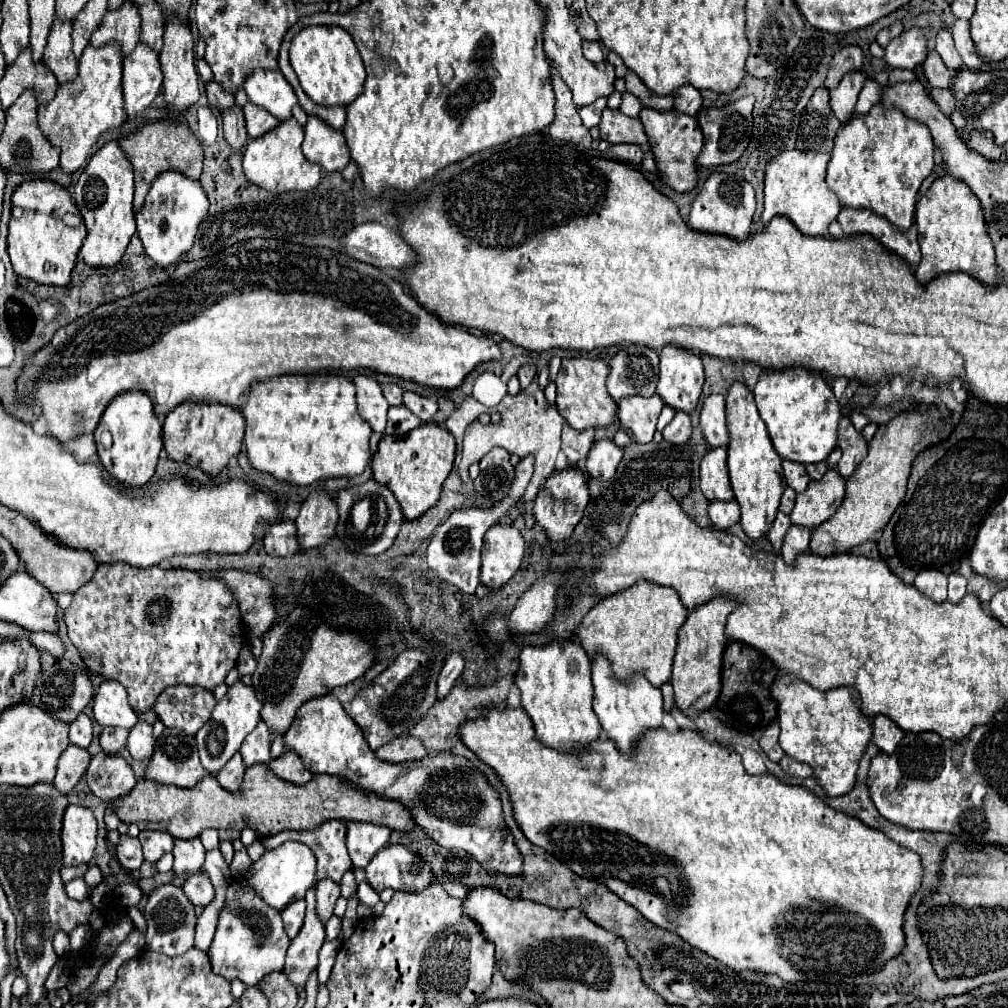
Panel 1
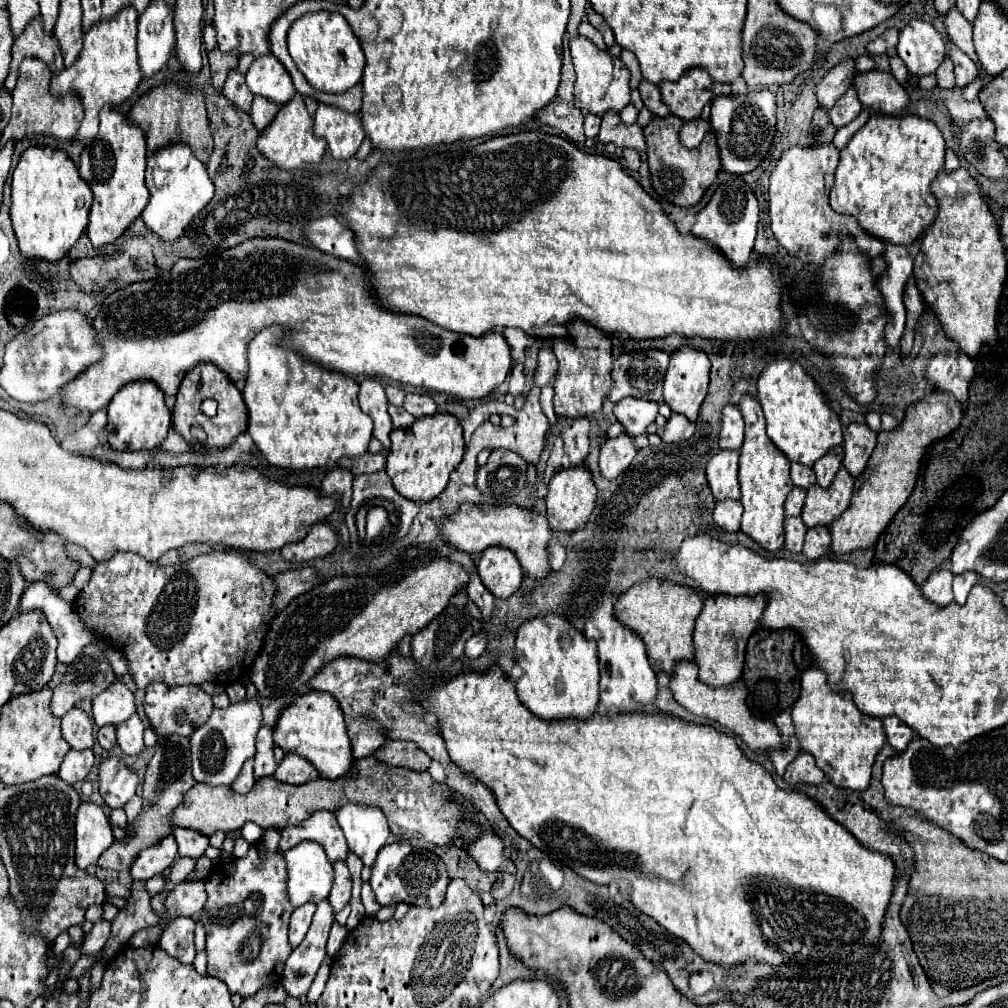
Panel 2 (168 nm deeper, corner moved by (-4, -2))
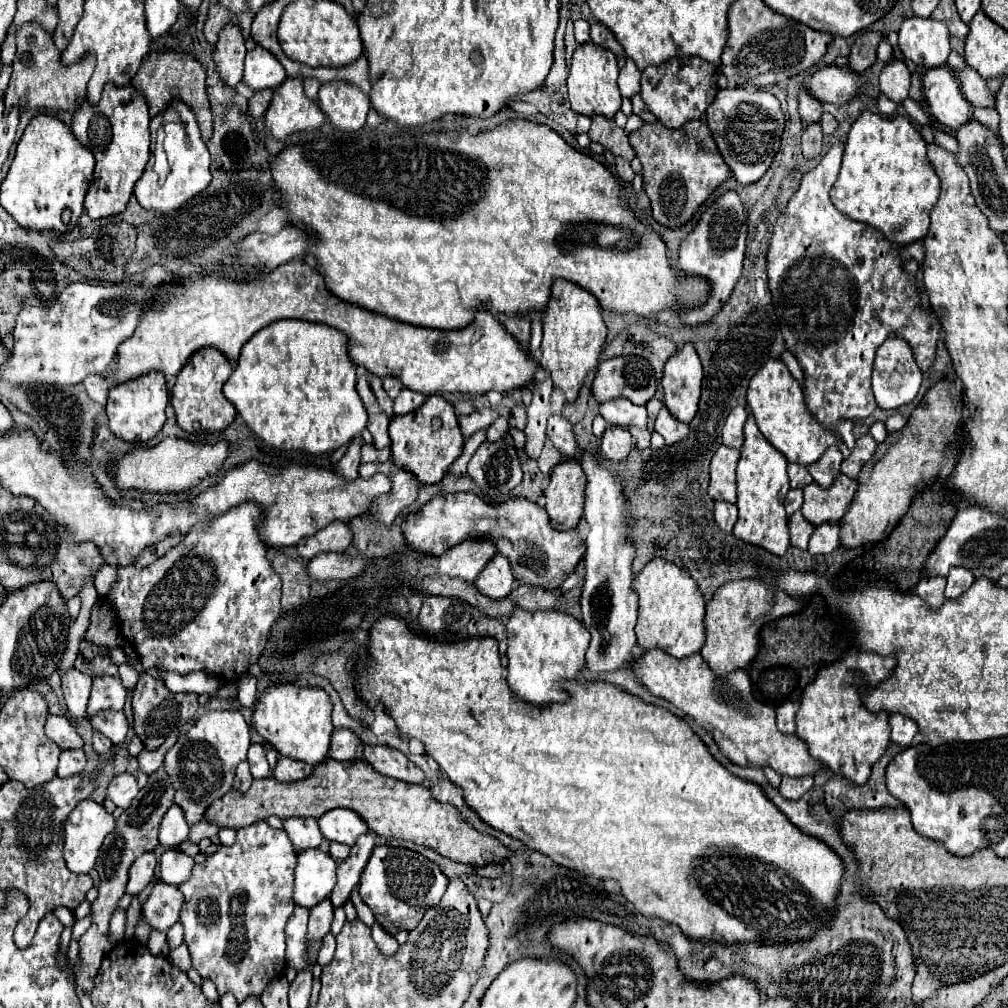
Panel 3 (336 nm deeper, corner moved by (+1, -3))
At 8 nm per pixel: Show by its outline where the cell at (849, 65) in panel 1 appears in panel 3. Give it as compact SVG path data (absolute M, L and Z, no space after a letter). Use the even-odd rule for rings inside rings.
M801 90L799 92L799 114L805 124L819 122L821 114L823 114L823 102L817 100L815 96L811 96L807 90Z

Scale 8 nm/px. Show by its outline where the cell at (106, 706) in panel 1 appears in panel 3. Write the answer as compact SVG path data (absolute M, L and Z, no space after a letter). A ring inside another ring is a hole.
M113 676L93 678L91 698L87 704L87 718L91 720L93 714L105 712L105 710L123 710L125 696L127 694L119 678L113 678Z

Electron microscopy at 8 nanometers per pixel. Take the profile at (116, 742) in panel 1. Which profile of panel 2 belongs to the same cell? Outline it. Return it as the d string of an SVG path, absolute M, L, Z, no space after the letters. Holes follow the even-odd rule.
M104 725L98 729L96 741L100 743L100 747L104 747L106 751L116 747L116 735L114 735L114 725Z

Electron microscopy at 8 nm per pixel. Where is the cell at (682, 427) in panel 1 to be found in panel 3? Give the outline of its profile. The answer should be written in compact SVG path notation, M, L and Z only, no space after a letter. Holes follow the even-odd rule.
M663 408L659 412L659 416L655 418L655 432L659 432L663 436L663 440L673 440L673 444L675 444L675 442L683 440L689 434L689 426L679 422L679 420L675 420L669 414L669 410Z

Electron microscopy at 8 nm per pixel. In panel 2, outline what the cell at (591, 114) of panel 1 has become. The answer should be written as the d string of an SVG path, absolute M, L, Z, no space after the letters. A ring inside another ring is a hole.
M586 113L586 119L584 119L586 137L596 137L598 129L600 129L600 117L594 115L594 113Z

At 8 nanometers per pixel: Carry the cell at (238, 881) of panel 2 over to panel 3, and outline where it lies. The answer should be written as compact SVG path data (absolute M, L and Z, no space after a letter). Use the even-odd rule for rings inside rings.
M257 822L237 830L233 846L221 846L205 864L195 864L191 878L179 886L185 896L181 924L185 928L185 942L191 952L193 968L217 986L219 996L231 992L237 1002L243 1002L251 994L259 996L269 980L285 972L285 924L295 908L295 856L297 852L285 830L273 830L267 822Z

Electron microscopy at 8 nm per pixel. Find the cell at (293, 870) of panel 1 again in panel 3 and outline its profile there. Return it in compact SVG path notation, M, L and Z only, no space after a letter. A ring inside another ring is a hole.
M305 850L297 854L293 900L297 906L313 908L327 898L335 886L333 858L321 850Z

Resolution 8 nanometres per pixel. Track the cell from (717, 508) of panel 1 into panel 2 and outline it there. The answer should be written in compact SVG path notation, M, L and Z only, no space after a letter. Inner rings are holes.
M724 499L716 503L714 509L714 521L724 531L740 531L740 519L742 519L742 503L734 499Z

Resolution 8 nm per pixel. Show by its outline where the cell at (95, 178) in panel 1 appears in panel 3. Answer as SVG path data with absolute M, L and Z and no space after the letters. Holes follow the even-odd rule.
M105 86L97 106L83 100L73 116L73 134L95 156L95 174L85 194L85 210L91 220L117 216L125 210L137 180L149 162L149 112L141 94L133 86Z

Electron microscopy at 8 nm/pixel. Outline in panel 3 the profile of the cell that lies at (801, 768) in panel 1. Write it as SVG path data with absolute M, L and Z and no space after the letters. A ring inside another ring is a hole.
M783 776L779 792L789 800L799 800L807 790L811 790L811 786L813 786L813 776L799 776L799 778Z

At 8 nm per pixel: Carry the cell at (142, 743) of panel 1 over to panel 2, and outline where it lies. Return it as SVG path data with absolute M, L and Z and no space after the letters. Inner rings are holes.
M134 713L130 719L126 719L124 723L116 725L116 739L118 739L118 747L126 753L126 755L138 755L144 749L144 723L140 721L140 717Z

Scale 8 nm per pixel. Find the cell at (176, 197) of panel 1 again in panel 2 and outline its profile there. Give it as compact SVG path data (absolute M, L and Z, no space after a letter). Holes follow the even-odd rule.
M176 141L168 143L164 147L158 147L154 155L148 157L148 169L146 169L146 187L150 191L150 201L146 209L142 211L142 219L150 231L160 235L164 241L174 241L184 235L184 229L188 223L198 215L208 201L214 197L214 183L208 177L206 165L194 155L192 147L188 143ZM154 171L164 171L164 179L156 179Z

